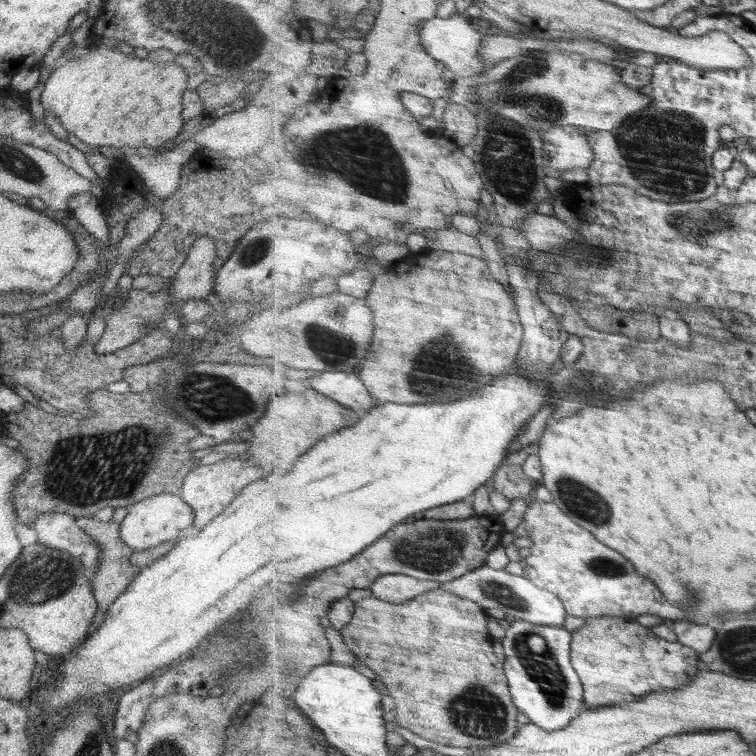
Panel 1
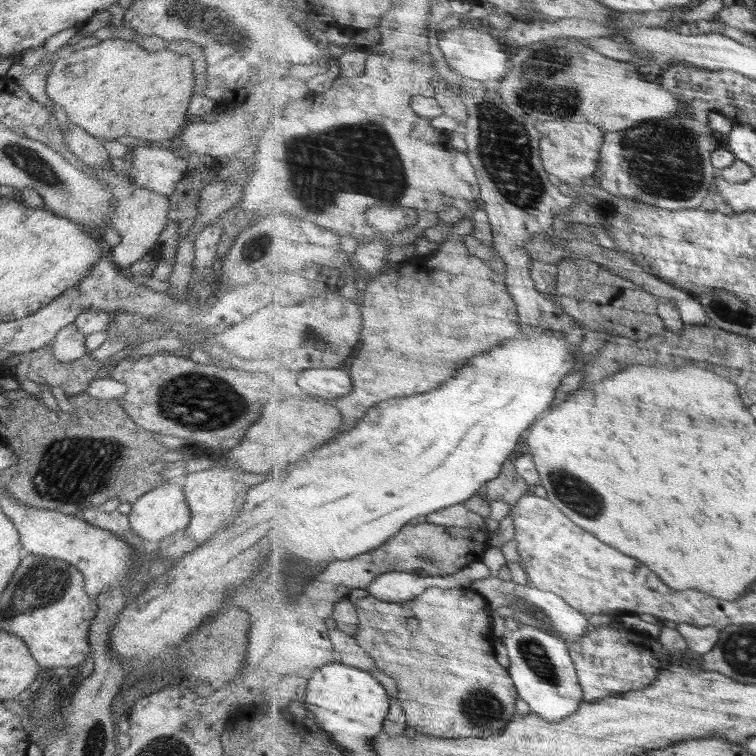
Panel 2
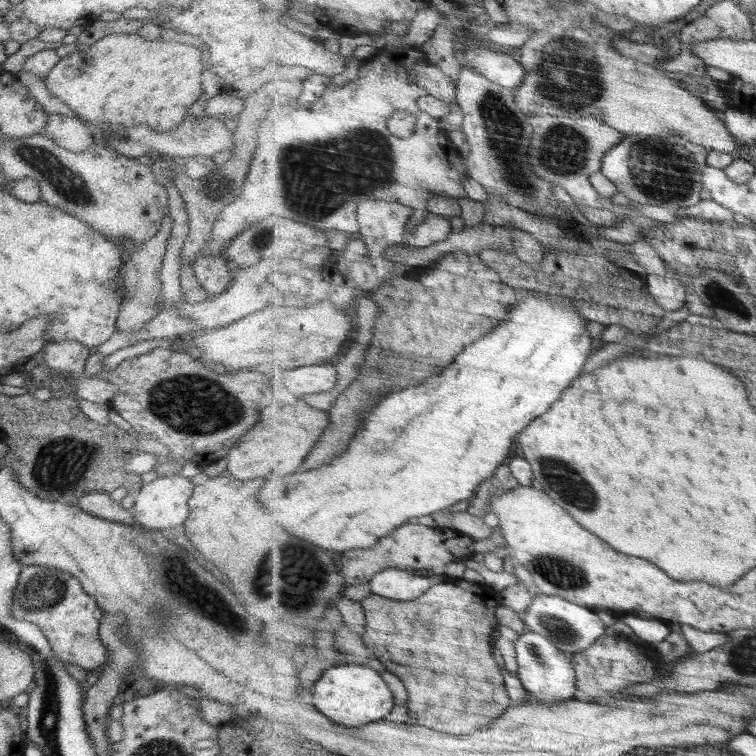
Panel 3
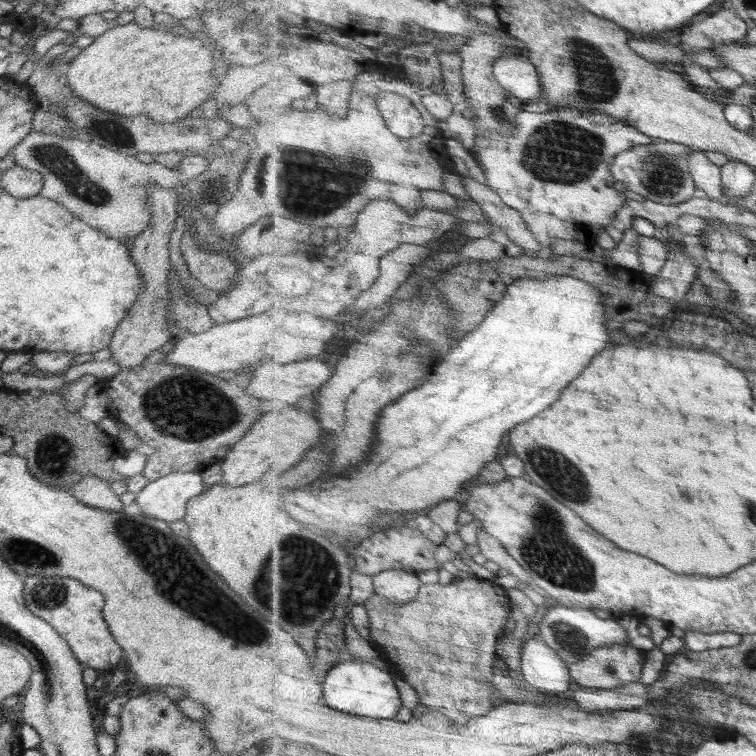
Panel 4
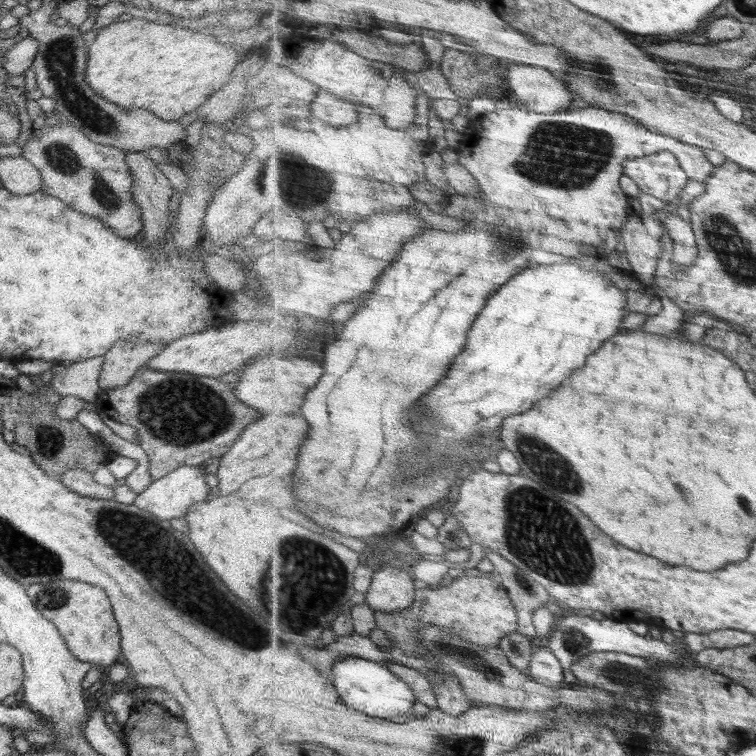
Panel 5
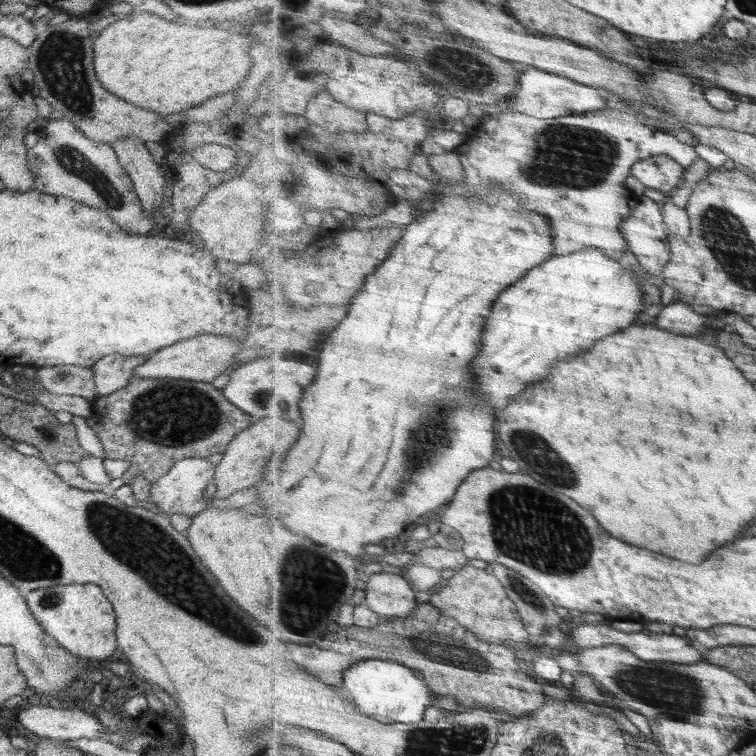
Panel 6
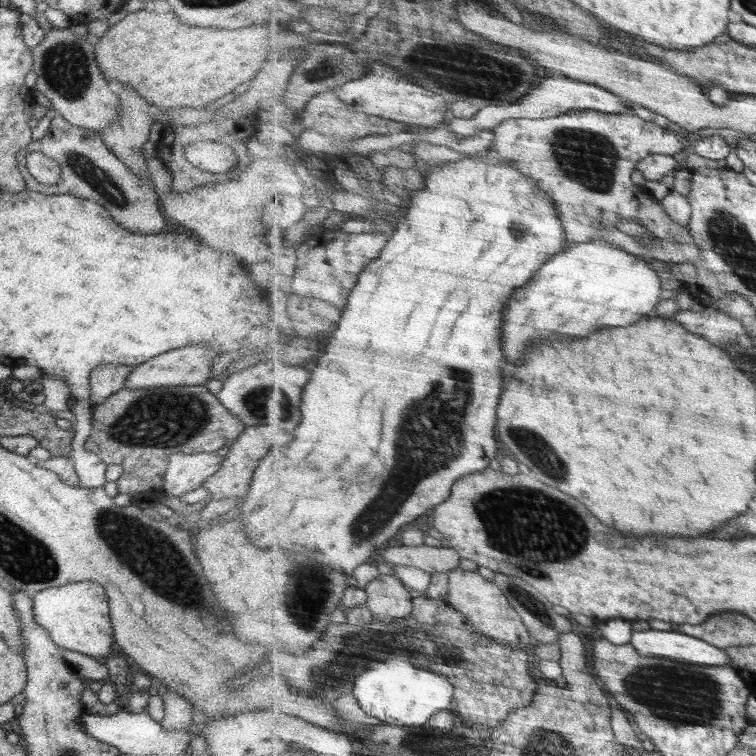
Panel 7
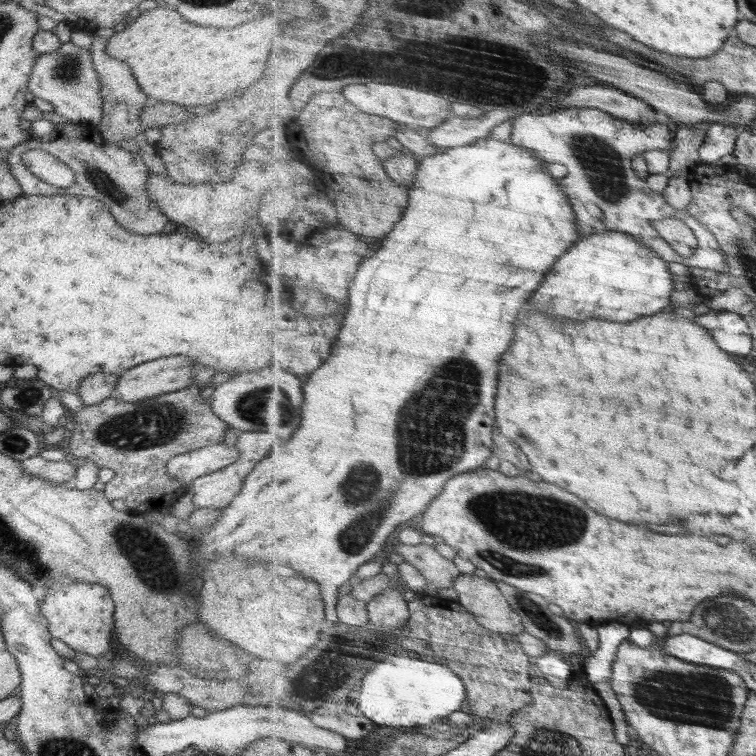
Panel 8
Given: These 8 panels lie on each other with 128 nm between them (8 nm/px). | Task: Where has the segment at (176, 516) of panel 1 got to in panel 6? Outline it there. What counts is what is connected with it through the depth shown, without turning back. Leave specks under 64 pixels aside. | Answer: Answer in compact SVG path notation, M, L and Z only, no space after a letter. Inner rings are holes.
M188 457L177 460L167 474L153 482L150 488L150 502L156 504L160 514L171 516L174 513L192 517L208 507L209 501L204 499L204 491L212 481L215 473L214 463L200 457Z

